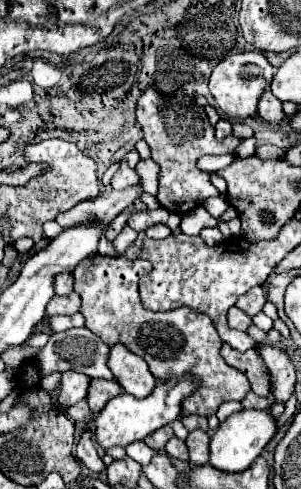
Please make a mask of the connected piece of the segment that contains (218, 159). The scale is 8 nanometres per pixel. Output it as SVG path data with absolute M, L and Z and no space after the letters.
M233 154L205 155L198 160L197 166L203 171L213 172L230 165L234 159L235 156Z

